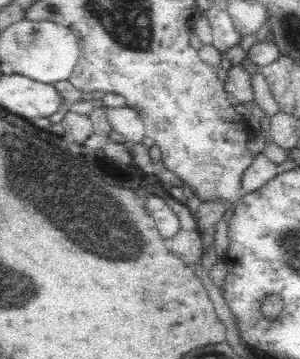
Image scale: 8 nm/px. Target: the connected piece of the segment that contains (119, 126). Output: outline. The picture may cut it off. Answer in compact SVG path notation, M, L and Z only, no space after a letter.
M128 105L123 107L106 106L107 119L114 132L125 136L127 141L141 143L146 136L145 126L139 114Z

